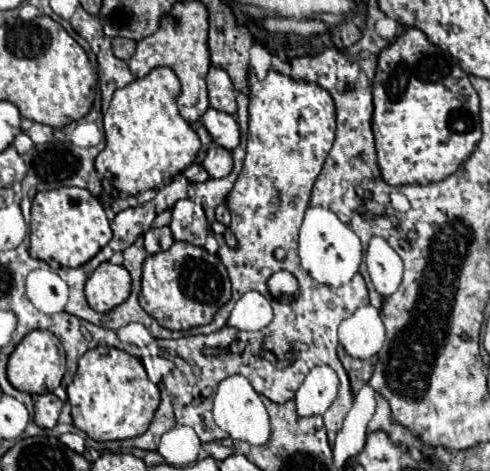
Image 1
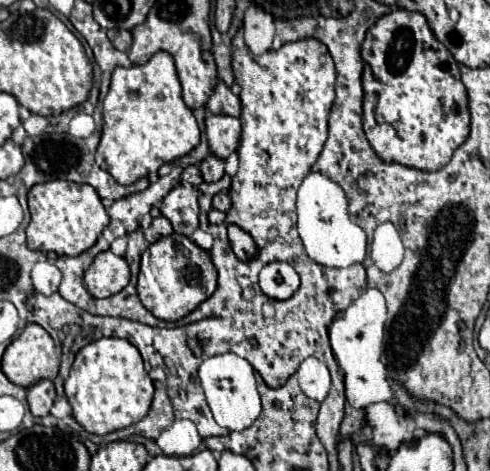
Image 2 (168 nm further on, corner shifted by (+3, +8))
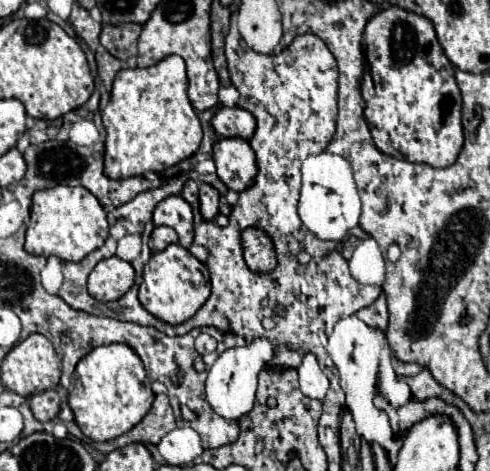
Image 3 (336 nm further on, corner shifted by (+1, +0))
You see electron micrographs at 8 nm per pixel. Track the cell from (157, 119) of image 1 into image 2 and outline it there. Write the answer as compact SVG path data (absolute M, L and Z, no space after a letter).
M156 52L144 66L116 68L110 82L110 92L102 102L102 138L96 150L96 164L110 172L118 184L134 184L136 180L156 174L162 164L174 162L188 154L200 142L200 128L192 110L182 100L182 88L174 60L168 52Z

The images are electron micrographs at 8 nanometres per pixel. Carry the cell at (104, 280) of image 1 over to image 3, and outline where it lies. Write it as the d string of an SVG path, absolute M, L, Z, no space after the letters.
M118 256L100 260L88 276L90 296L102 302L118 300L130 290L132 284L134 284L134 268L132 264L120 260Z

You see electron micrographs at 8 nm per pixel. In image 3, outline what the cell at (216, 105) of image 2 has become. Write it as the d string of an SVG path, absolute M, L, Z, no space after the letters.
M220 108L220 112L212 118L212 126L218 136L242 136L244 140L250 140L254 134L254 116L242 108Z

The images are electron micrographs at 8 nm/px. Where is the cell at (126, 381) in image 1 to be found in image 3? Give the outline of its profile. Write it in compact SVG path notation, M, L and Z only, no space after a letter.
M108 344L90 350L78 362L70 378L68 404L80 430L94 442L106 442L126 434L148 414L152 402L154 392L144 372L144 364L126 344Z

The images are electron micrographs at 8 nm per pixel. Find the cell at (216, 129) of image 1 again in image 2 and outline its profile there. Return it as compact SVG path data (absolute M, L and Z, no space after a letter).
M208 114L206 116L206 138L210 152L220 158L228 158L240 140L240 120L228 114Z

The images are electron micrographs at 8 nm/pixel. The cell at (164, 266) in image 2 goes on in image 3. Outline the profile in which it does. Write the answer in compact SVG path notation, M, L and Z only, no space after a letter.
M170 244L166 250L152 254L148 266L144 268L144 282L138 294L140 304L150 314L172 326L178 326L192 318L198 312L198 308L208 300L208 296L210 296L208 268L180 244Z

